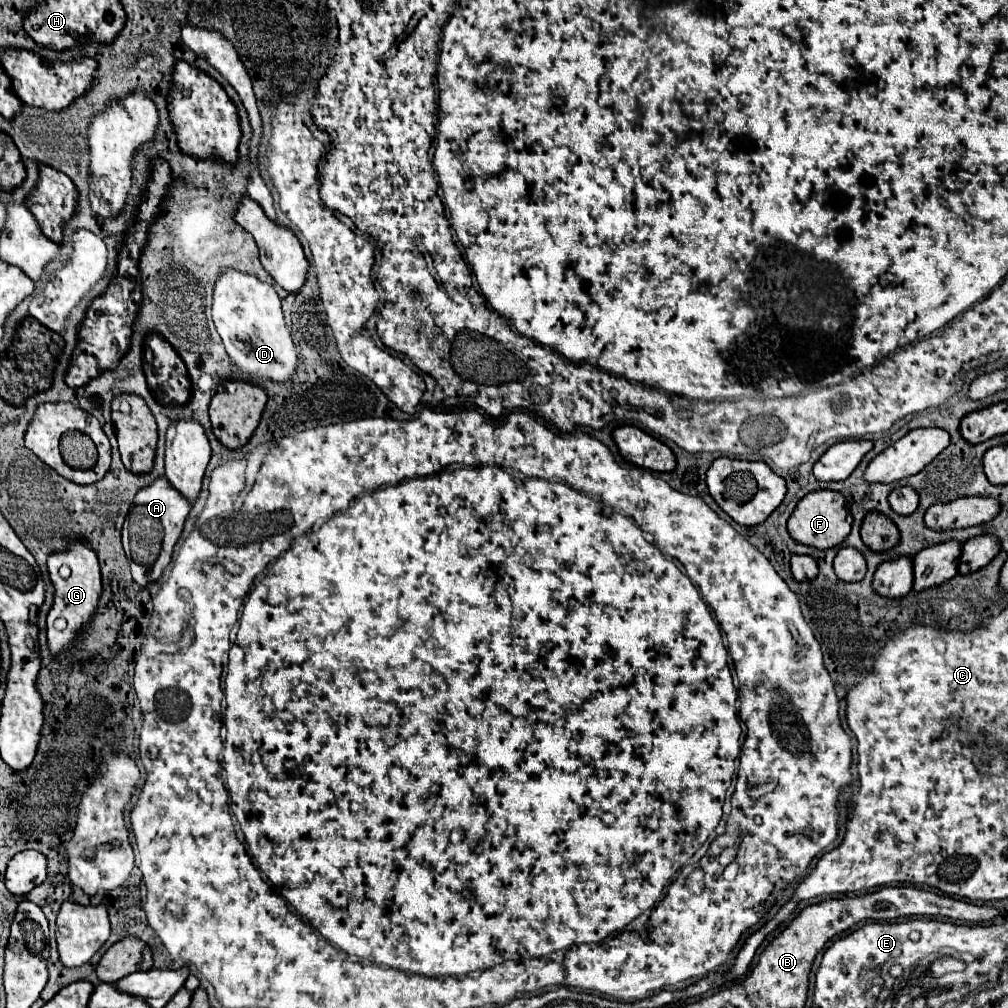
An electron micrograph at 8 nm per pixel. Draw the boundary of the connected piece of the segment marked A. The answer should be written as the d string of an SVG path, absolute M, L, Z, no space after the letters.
M159 477L151 485L139 489L139 493L135 495L133 507L129 511L129 517L127 517L129 519L129 539L131 539L131 559L135 561L135 563L131 563L131 573L133 573L135 583L139 583L141 587L147 587L149 583L155 583L161 577L163 569L171 561L173 547L181 535L189 509L191 509L191 501L185 499L183 495L175 493L175 489L167 481L167 477Z

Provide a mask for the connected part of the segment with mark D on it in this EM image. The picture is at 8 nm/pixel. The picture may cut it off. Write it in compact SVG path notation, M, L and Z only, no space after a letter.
M237 269L221 271L213 291L213 323L235 369L273 381L285 381L293 375L297 367L297 353L283 321L281 299L273 285Z

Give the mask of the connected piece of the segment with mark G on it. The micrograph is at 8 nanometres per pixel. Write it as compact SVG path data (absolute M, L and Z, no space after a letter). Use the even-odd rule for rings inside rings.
M73 539L65 551L51 553L47 559L47 571L49 571L51 583L55 587L53 607L47 615L47 637L49 637L49 649L53 651L53 655L57 655L77 637L77 631L95 613L99 595L101 595L101 573L99 573L99 563L97 563L97 555L95 555L93 547L83 543L81 539L77 539L77 541ZM65 567L69 569L69 575L61 575L61 569L65 569Z

